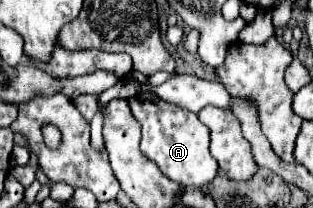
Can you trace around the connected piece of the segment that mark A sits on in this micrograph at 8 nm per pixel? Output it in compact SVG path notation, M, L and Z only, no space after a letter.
M135 94L129 98L129 104L143 128L141 150L147 158L157 162L163 174L185 188L201 188L217 176L217 162L209 154L209 130L195 112L163 102L153 94Z

